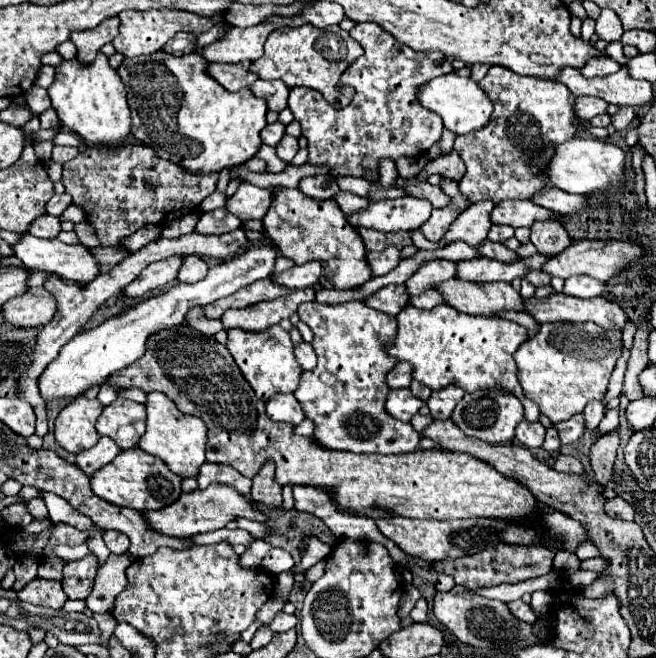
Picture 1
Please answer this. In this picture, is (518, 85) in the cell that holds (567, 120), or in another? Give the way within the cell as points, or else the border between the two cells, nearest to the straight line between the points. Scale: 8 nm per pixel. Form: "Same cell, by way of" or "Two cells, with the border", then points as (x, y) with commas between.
Same cell, by way of (567, 112), (543, 107)

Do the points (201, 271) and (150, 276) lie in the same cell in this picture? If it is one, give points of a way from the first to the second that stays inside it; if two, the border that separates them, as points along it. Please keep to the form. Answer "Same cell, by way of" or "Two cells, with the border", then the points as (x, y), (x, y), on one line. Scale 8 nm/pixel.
Two cells, with the border (177, 281), (176, 278), (178, 272), (181, 270), (181, 265), (184, 263), (185, 256)

